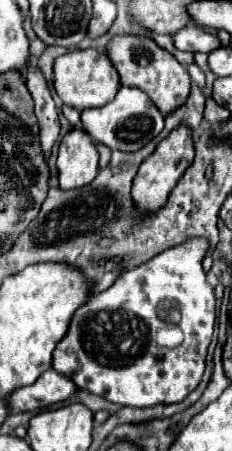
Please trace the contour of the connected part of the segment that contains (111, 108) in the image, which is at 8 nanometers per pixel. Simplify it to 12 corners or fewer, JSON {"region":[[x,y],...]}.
{"region":[[120,87],[104,107],[81,112],[98,143],[138,151],[164,129],[156,105]]}

